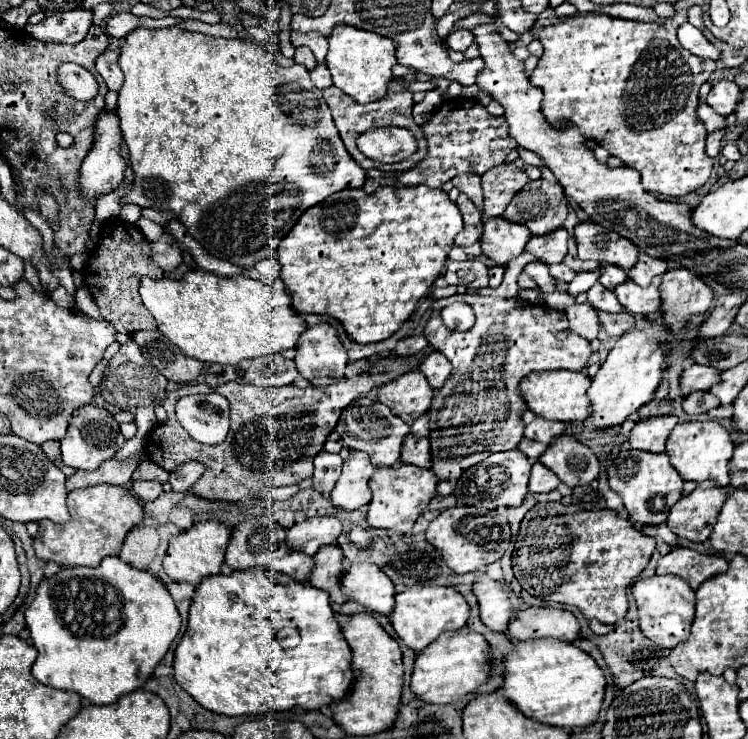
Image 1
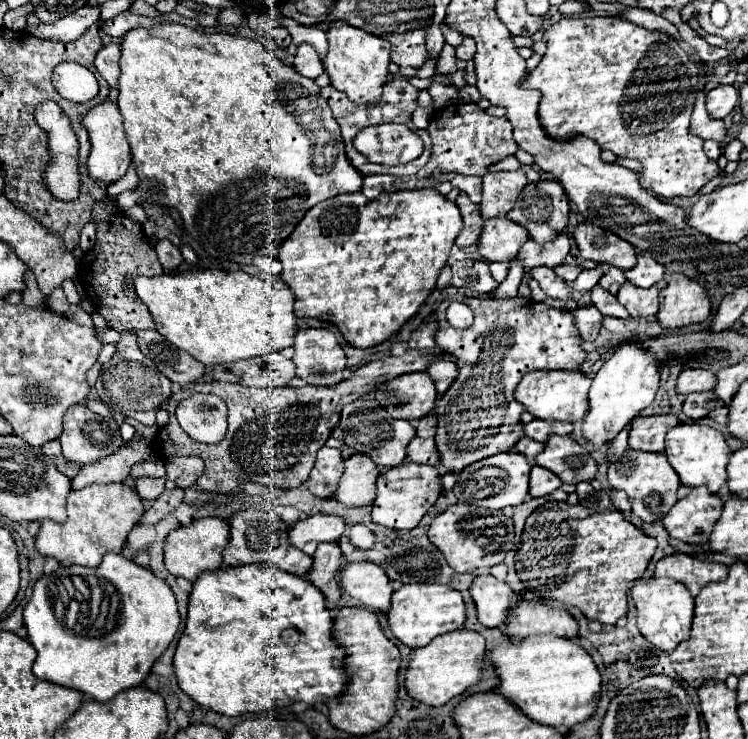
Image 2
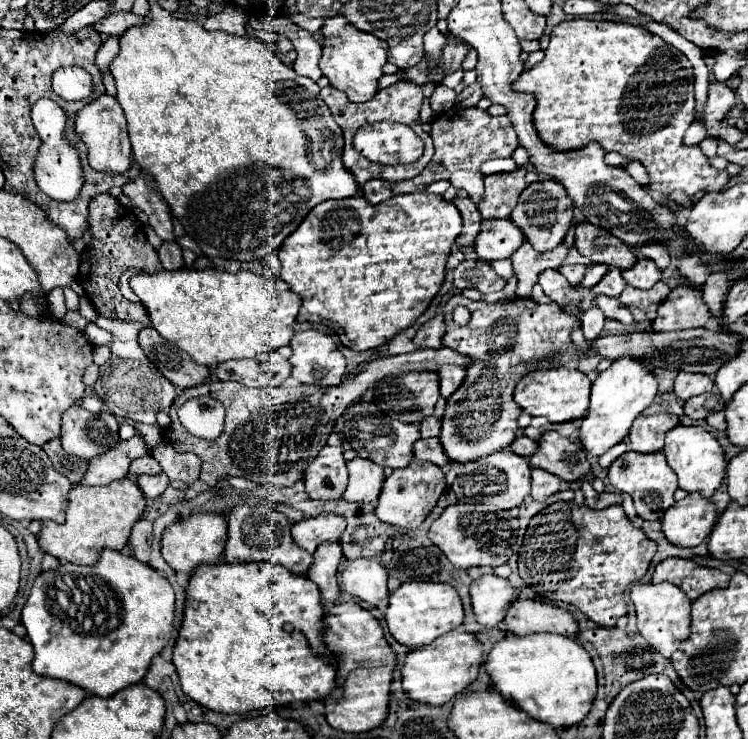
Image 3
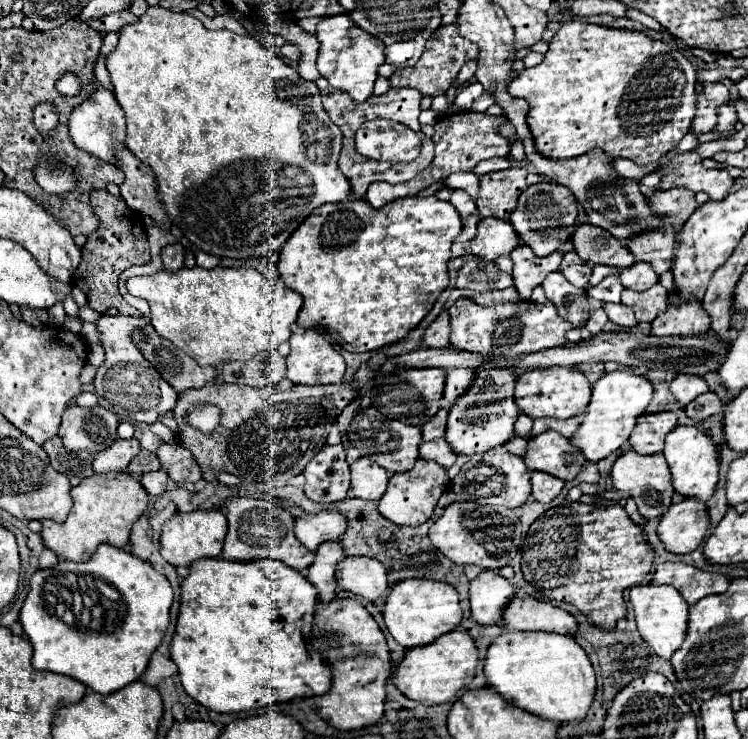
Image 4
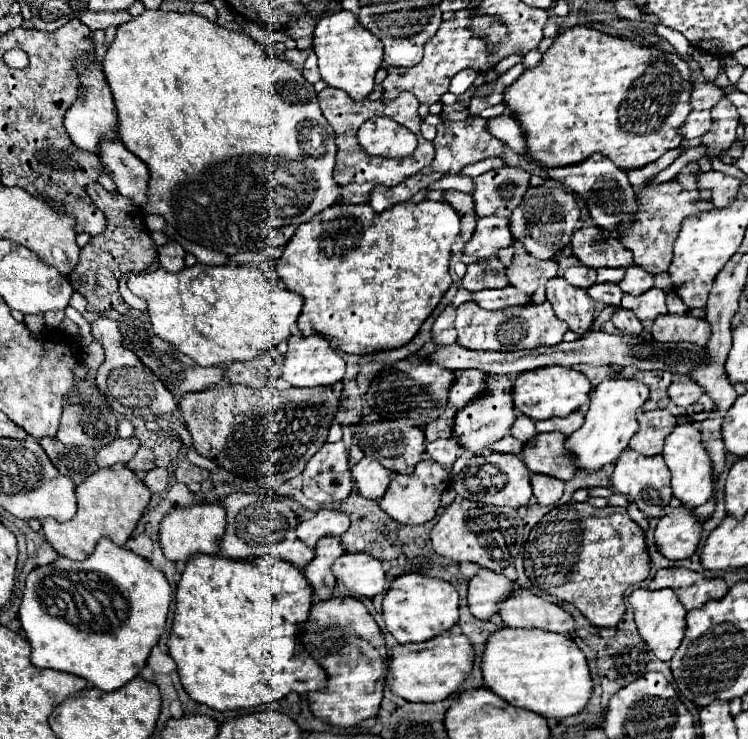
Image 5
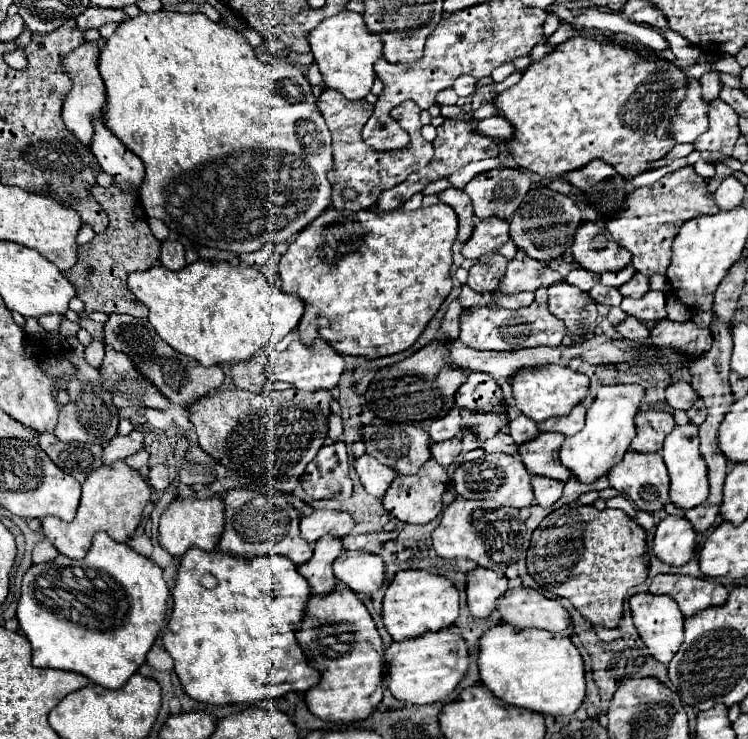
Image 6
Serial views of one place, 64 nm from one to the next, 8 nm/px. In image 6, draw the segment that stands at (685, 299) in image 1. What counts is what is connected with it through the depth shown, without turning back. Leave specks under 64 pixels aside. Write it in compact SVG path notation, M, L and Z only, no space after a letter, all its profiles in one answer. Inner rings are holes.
M660 320L652 330L652 344L666 346L672 350L690 350L694 356L702 356L710 350L710 330L698 328L694 322L672 322Z

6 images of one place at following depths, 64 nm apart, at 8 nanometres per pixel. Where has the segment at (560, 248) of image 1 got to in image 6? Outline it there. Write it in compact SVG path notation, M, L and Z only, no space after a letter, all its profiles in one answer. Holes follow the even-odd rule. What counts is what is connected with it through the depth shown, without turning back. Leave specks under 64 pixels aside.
M520 252L520 256L516 256L510 264L508 270L502 278L502 286L498 286L498 290L494 290L494 298L504 296L504 294L516 294L516 292L534 292L540 286L552 286L554 282L562 282L564 278L550 270L544 262L536 262L528 256L524 256Z

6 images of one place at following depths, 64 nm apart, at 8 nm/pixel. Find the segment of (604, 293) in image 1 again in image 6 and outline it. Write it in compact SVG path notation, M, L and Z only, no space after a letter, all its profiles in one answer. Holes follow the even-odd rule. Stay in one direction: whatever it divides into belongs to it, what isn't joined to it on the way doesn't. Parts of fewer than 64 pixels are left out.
M630 316L626 318L626 322L618 324L616 330L618 330L624 338L636 340L636 342L644 342L644 340L650 336L650 330L648 330L642 322L638 322L636 318L630 318Z

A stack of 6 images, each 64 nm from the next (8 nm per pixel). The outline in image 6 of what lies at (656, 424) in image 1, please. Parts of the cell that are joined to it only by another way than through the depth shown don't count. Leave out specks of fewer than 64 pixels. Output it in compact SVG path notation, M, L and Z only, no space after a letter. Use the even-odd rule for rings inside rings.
M638 412L634 418L636 424L636 438L630 444L636 452L658 452L662 448L664 438L674 428L672 414L666 412Z

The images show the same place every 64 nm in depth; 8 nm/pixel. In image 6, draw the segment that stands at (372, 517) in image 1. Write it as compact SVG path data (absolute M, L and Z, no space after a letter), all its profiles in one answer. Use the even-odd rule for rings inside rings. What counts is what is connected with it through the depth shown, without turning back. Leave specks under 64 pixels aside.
M428 460L418 474L414 476L396 476L394 482L390 484L390 488L386 490L382 504L384 508L396 516L402 522L408 524L428 524L430 520L434 520L440 512L442 512L442 492L448 488L448 474L446 470L436 462L436 460Z

